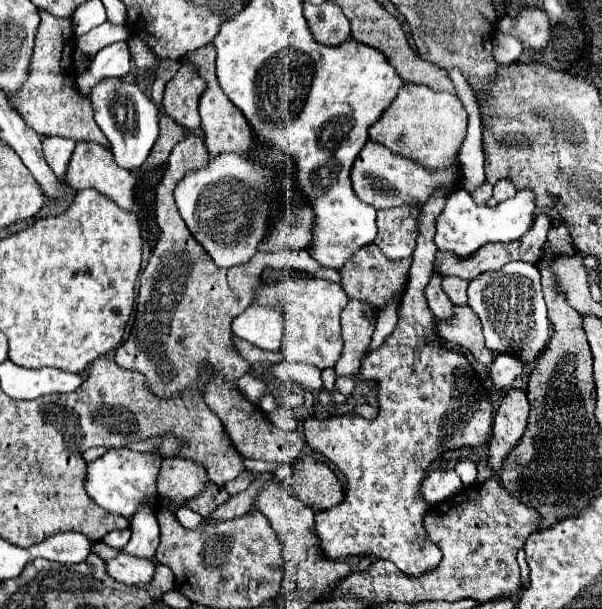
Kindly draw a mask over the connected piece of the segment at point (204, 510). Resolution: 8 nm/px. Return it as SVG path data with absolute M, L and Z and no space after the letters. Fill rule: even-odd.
M209 483L204 487L202 493L198 493L198 495L192 497L192 499L188 499L184 505L190 507L192 511L200 513L202 517L208 517L218 505L222 505L224 501L228 501L231 497L225 489L220 488L224 487ZM214 493L216 493L216 495L214 495Z

